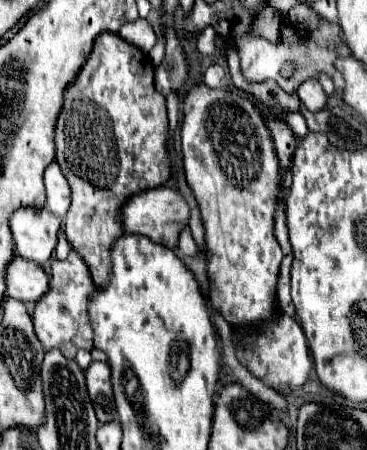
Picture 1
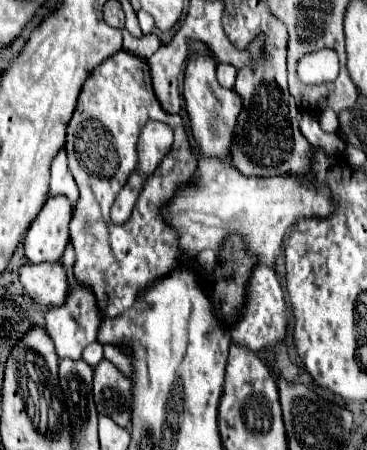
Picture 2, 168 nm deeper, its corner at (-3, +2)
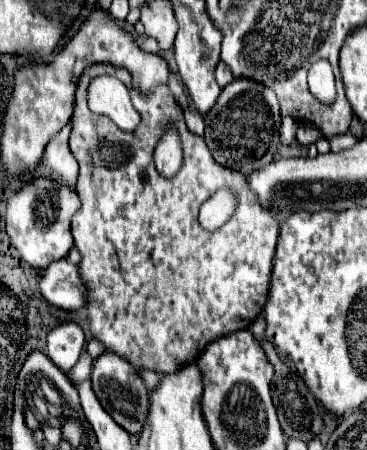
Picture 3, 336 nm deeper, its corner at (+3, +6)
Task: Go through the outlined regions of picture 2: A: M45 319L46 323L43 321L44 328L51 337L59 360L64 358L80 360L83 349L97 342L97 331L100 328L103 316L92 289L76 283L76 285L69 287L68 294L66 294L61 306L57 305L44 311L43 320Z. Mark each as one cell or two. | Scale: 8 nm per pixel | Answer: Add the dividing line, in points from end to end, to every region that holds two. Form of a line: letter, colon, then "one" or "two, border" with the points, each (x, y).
A: one

